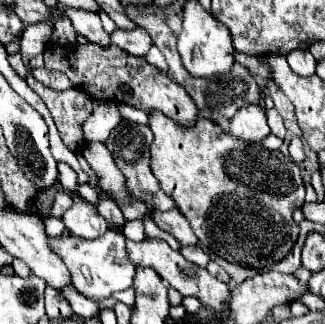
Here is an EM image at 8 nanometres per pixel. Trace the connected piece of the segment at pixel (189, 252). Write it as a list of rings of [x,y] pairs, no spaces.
[[[183,246],[183,248],[181,248],[181,254],[183,254],[189,262],[193,262],[193,264],[197,264],[197,266],[201,266],[201,268],[207,268],[207,264],[209,264],[209,256],[207,256],[201,248],[197,248],[197,246]]]

